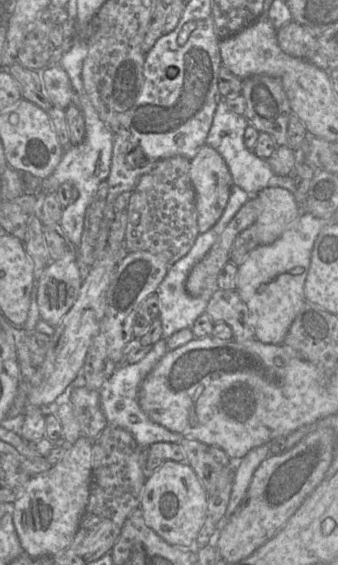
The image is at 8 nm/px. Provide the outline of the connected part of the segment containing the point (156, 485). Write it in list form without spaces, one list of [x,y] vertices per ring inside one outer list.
[[[165,461],[146,480],[141,509],[146,524],[166,542],[178,548],[198,549],[197,537],[208,515],[208,492],[186,461]]]

